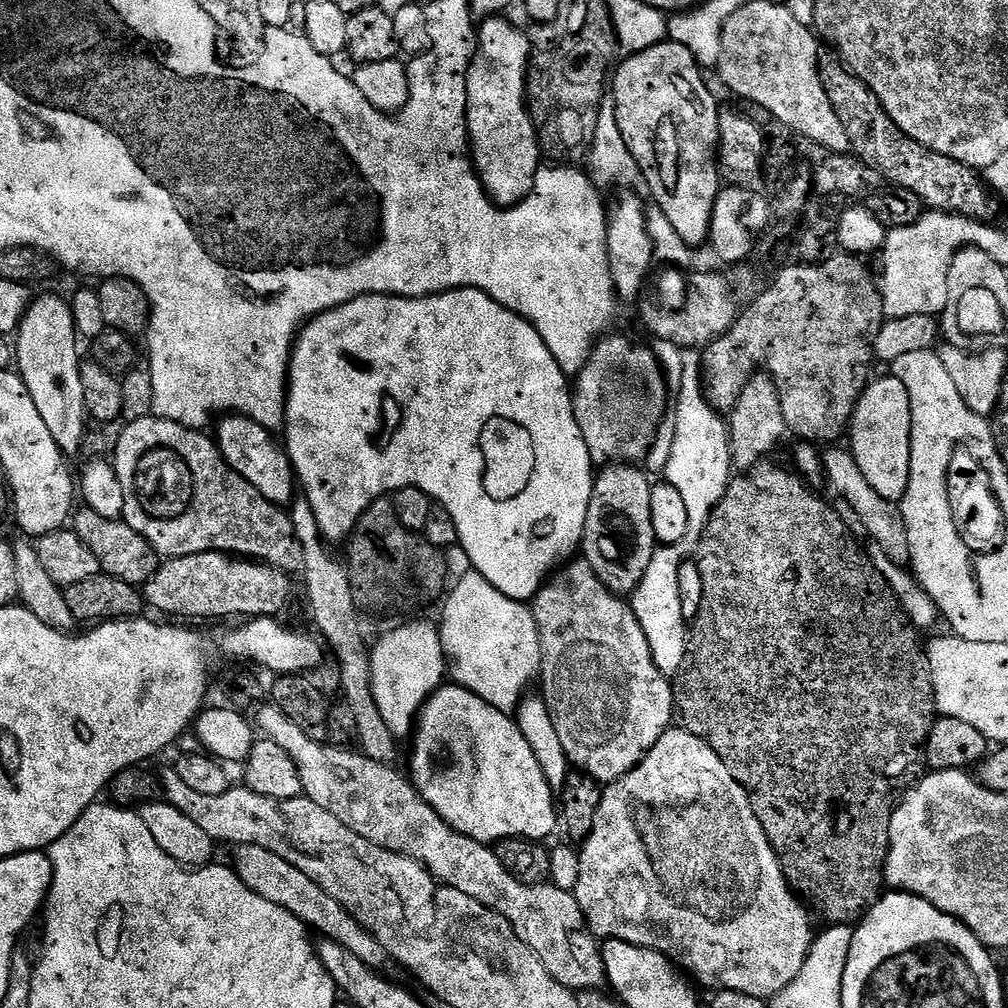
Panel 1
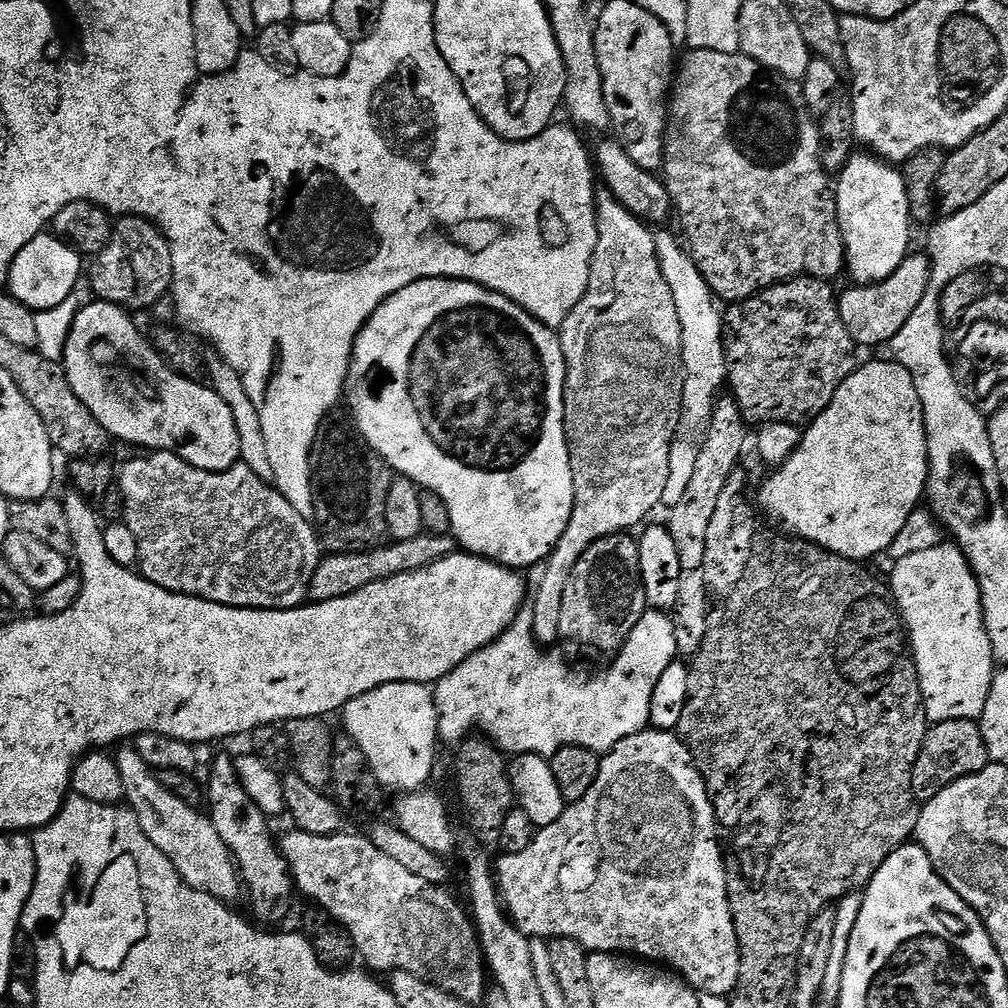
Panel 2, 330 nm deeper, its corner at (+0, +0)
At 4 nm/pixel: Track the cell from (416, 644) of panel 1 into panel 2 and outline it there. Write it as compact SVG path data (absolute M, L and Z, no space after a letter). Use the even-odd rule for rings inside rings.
M394 682L378 686L344 705L343 731L366 754L378 782L397 793L419 792L432 776L436 764L436 744L440 740L438 710L433 689L426 684Z

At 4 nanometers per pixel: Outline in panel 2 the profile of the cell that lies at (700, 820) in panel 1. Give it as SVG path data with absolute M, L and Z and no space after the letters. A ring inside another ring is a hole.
M645 730L633 736L627 736L622 742L615 744L601 759L598 778L594 778L594 786L590 786L586 798L582 798L576 804L567 805L558 818L558 822L539 829L530 842L530 846L526 846L526 850L504 852L501 860L495 861L494 875L502 907L508 919L525 936L529 938L565 936L574 938L583 948L587 948L589 953L627 954L629 957L639 958L645 962L655 962L683 976L685 982L695 988L697 993L728 998L737 991L740 983L740 947L738 946L738 934L734 930L734 918L728 897L730 868L729 865L724 865L724 856L726 860L722 836L716 822L716 811L712 805L712 799L708 797L704 774L696 767L692 752L675 731Z

